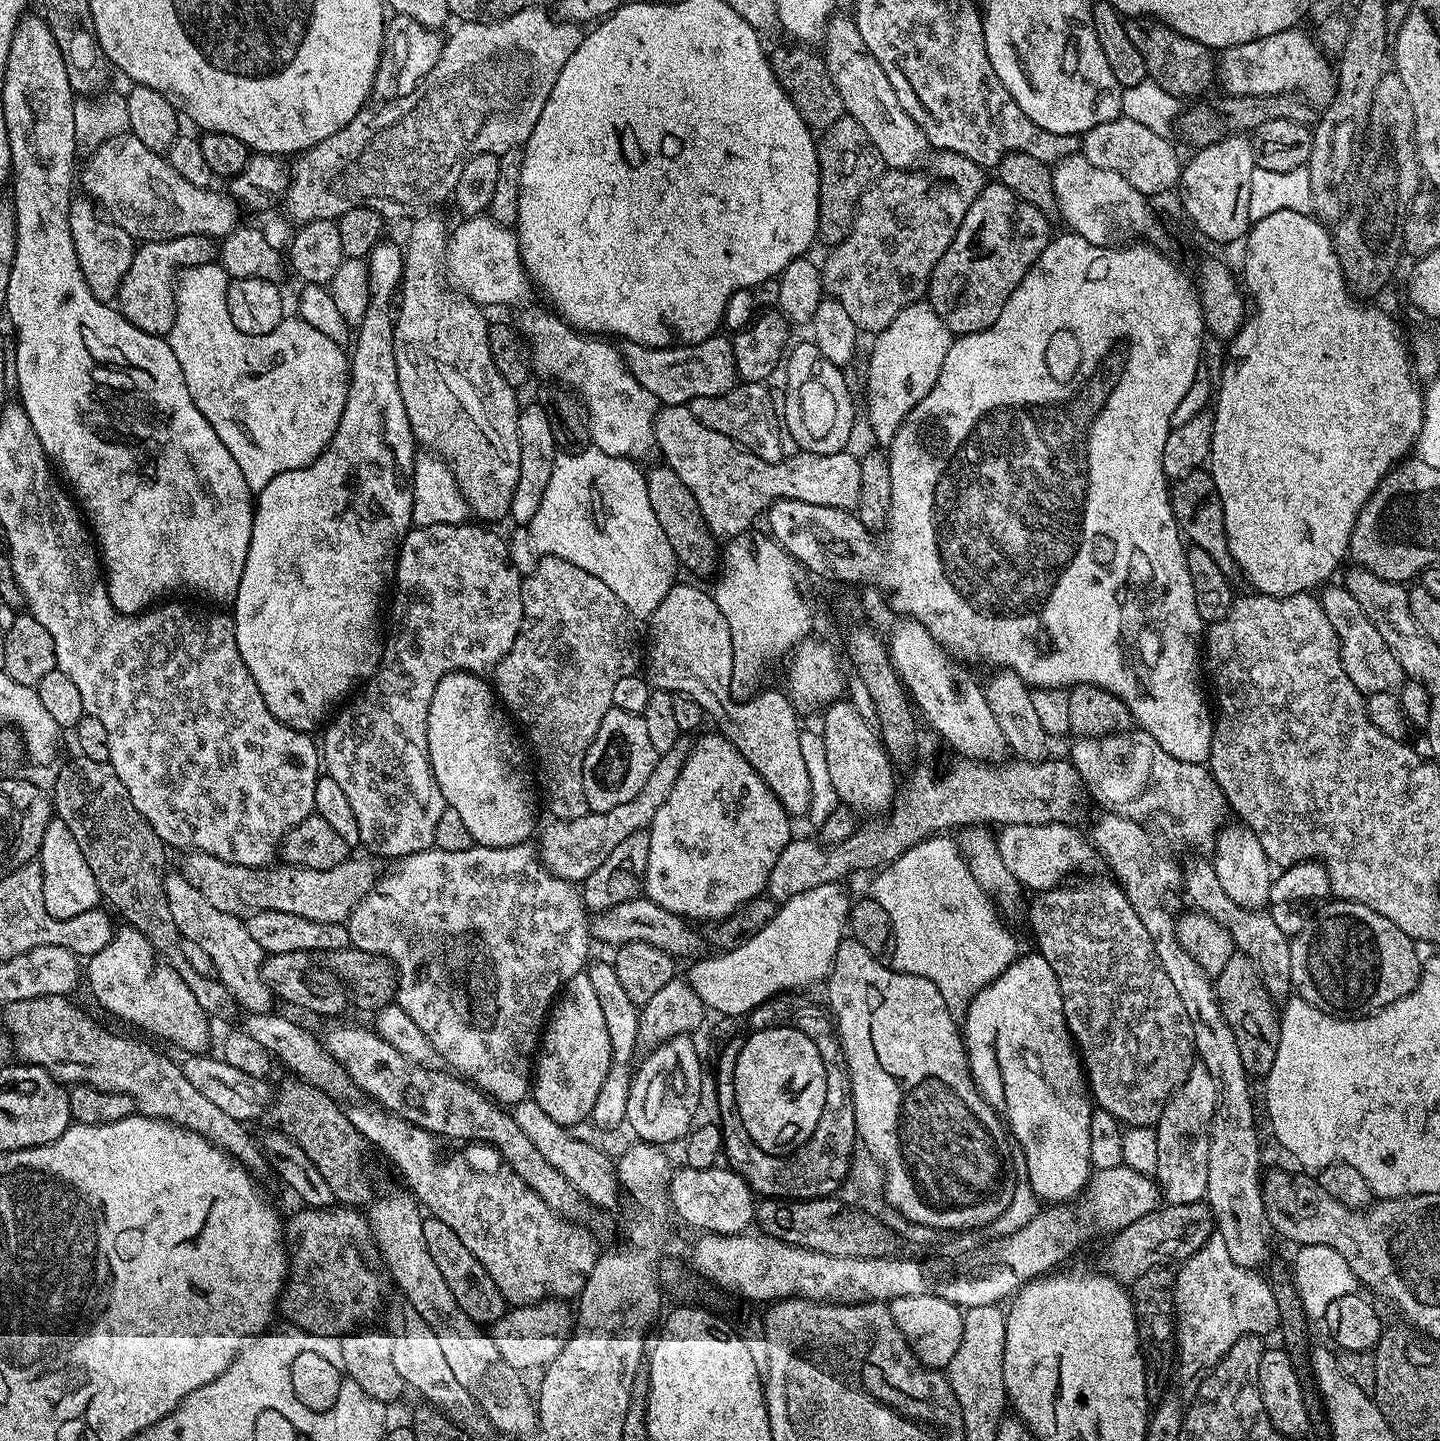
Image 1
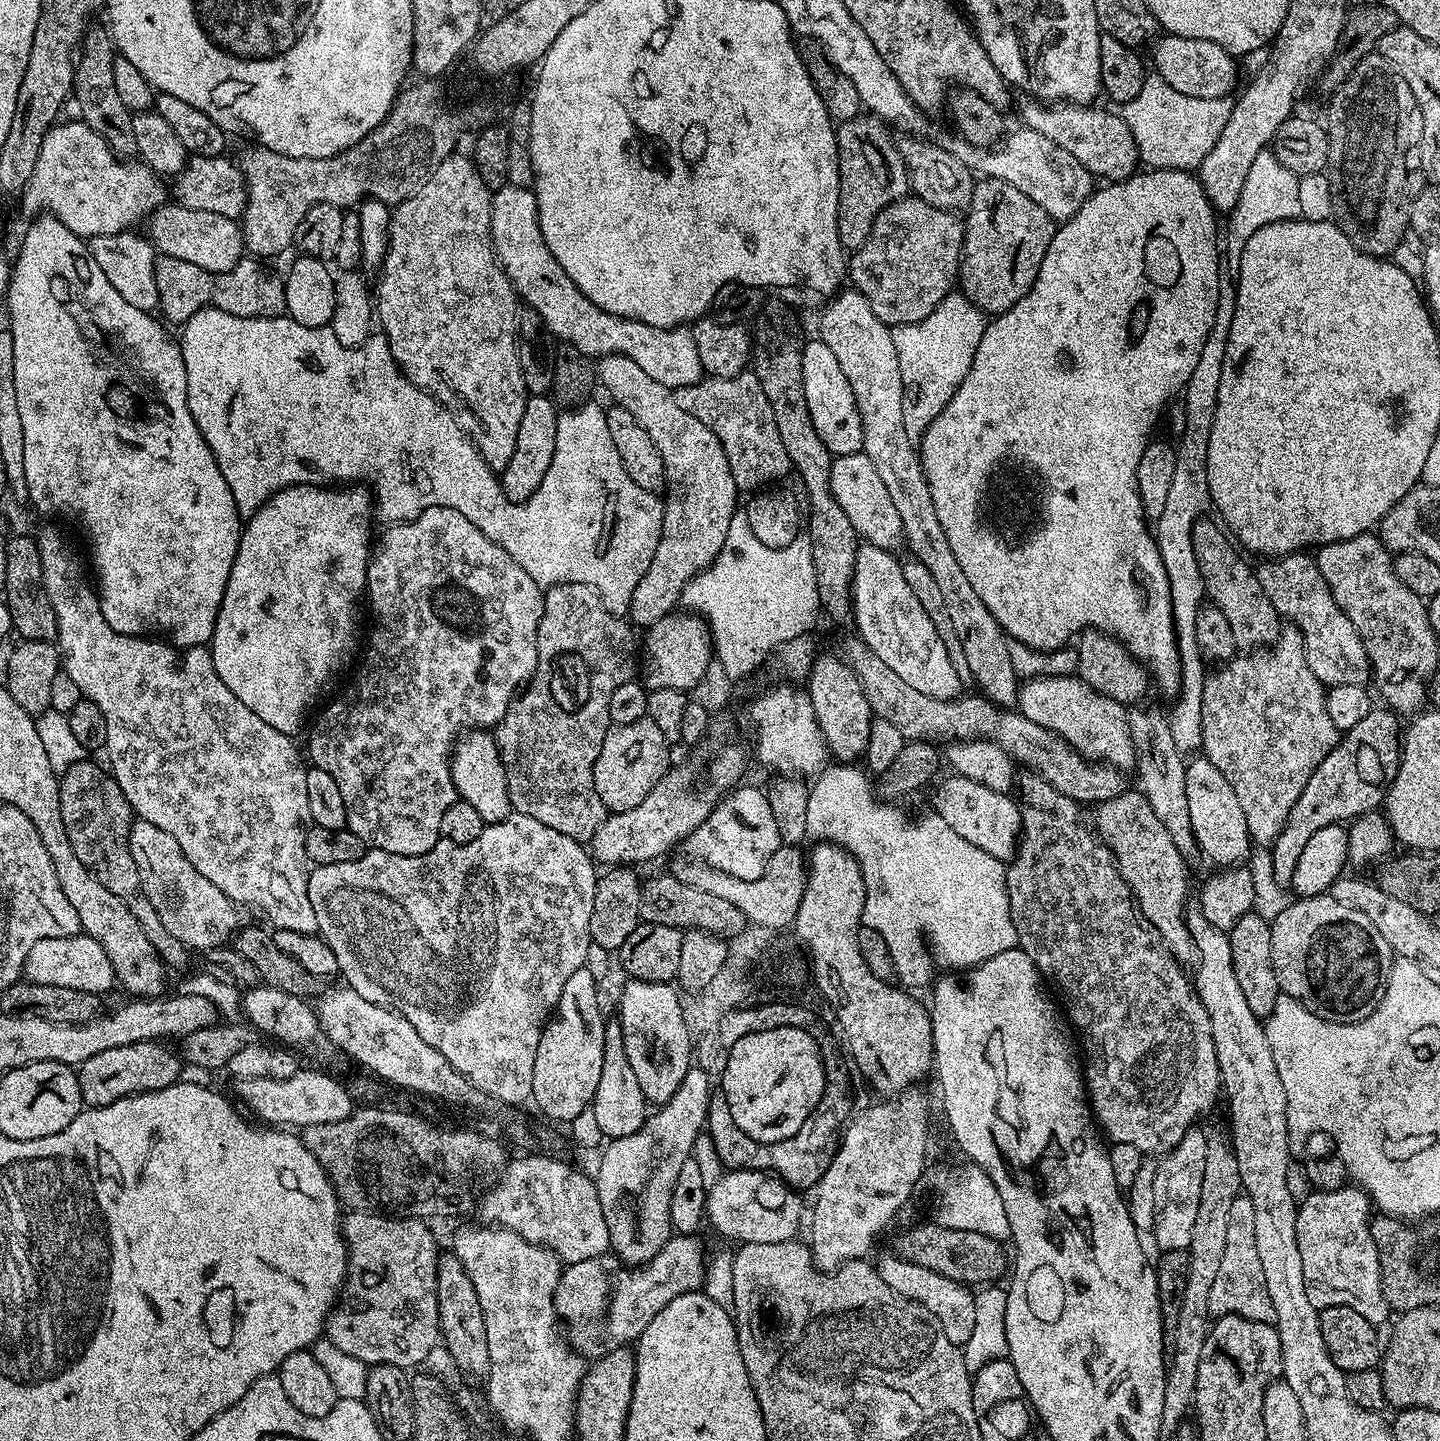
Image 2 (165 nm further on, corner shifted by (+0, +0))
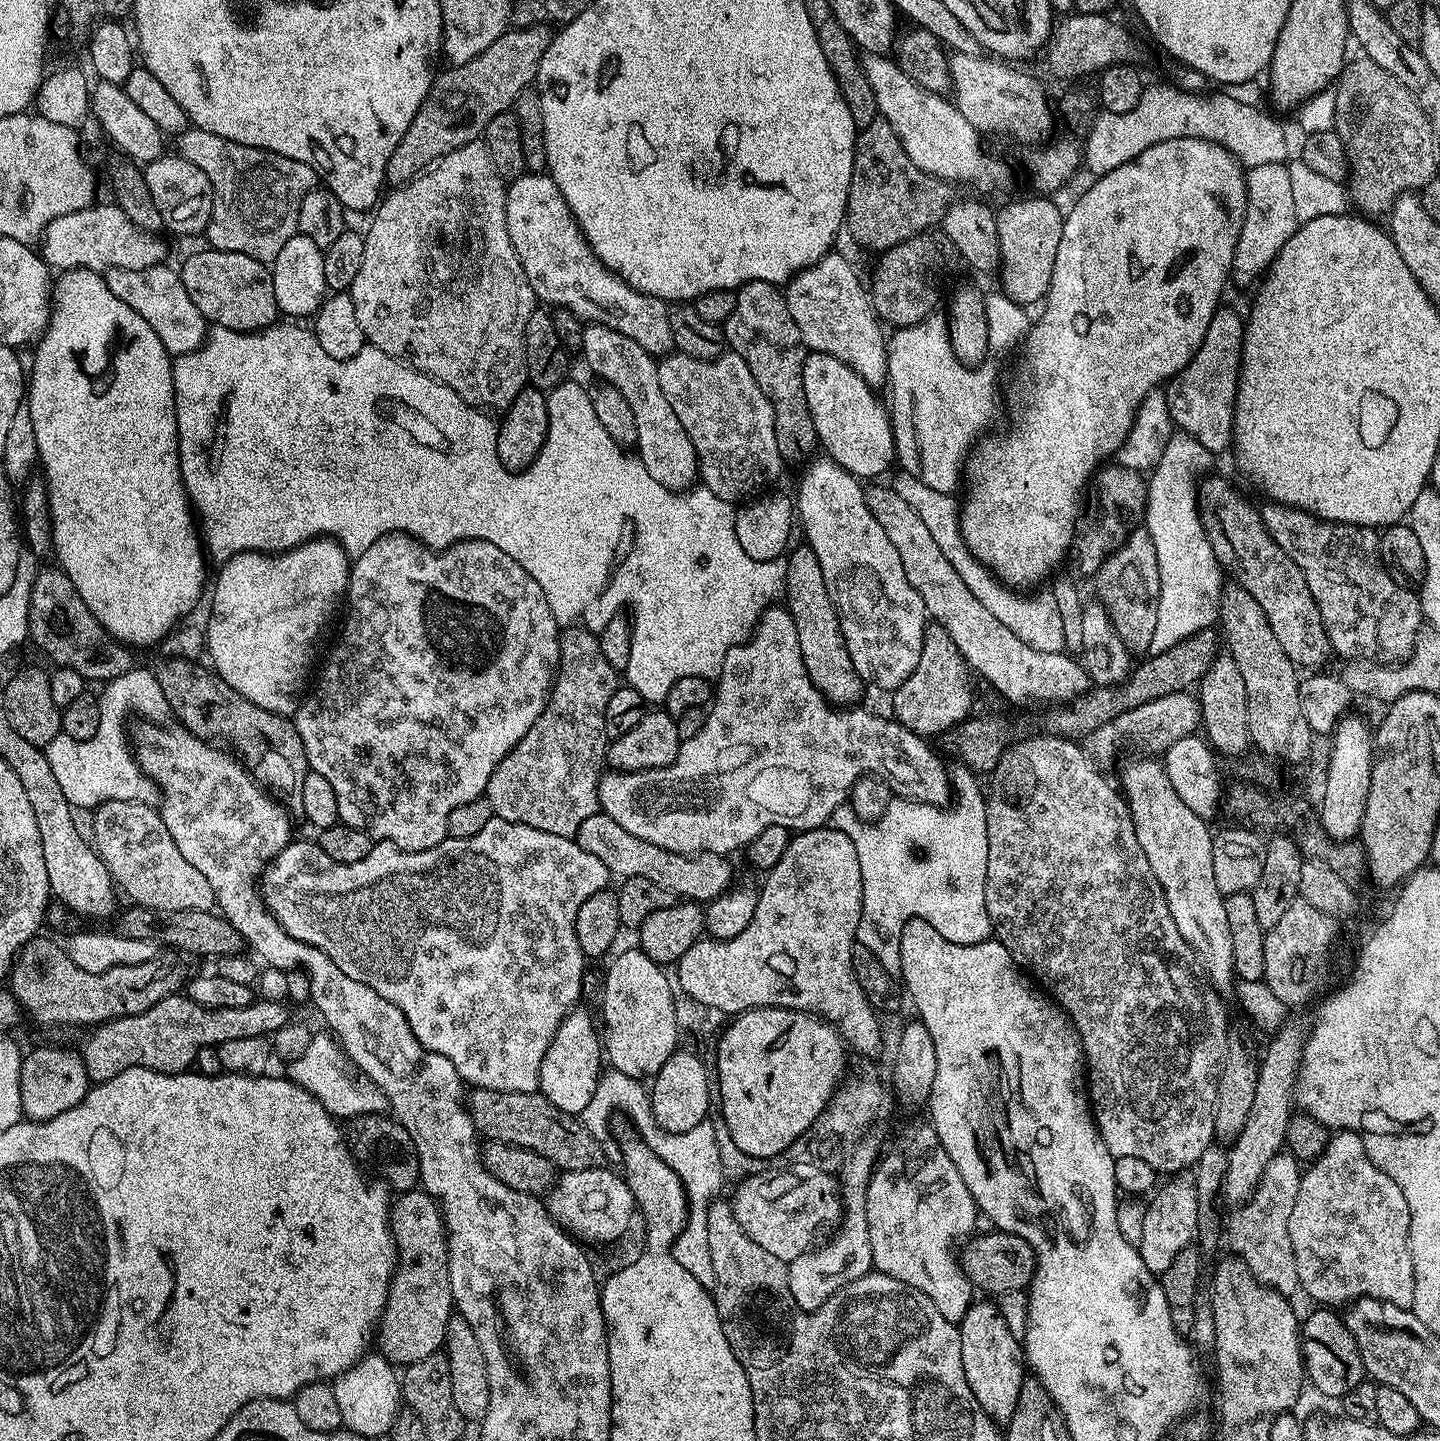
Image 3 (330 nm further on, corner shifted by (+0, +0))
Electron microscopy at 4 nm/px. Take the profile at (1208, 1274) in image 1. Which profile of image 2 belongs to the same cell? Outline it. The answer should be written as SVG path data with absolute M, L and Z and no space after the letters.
M1238 1195L1230 1205L1230 1222L1226 1229L1226 1250L1214 1286L1210 1286L1210 1313L1213 1317L1242 1316L1254 1322L1275 1325L1276 1311L1270 1294L1266 1294L1266 1278L1258 1259L1258 1245L1254 1239L1254 1202L1246 1195Z

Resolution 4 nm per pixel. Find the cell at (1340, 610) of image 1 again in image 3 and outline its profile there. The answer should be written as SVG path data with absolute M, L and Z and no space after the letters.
M1209 475L1201 479L1198 484L1198 499L1200 502L1200 521L1206 530L1206 538L1216 555L1216 561L1219 562L1221 569L1228 572L1229 577L1234 578L1235 583L1241 584L1247 592L1254 594L1254 602L1262 606L1262 614L1266 614L1266 622L1270 622L1270 630L1274 630L1274 638L1278 638L1282 650L1300 670L1320 670L1327 662L1328 656L1333 655L1332 643L1328 641L1328 635L1322 622L1322 614L1318 614L1318 606L1310 594L1310 586L1306 586L1306 578L1302 578L1302 570L1274 542L1272 535L1266 530L1266 526L1260 517L1260 508L1252 505L1250 501L1244 500L1244 496L1228 480L1223 480L1220 476Z

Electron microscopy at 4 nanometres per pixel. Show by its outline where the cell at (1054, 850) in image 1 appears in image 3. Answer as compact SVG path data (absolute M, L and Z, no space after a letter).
M773 606L760 615L752 635L743 642L736 644L726 654L726 662L722 662L722 674L714 684L714 699L707 709L702 730L689 740L681 740L680 753L672 764L665 768L647 768L641 772L617 772L608 770L600 777L598 794L600 795L599 811L605 812L626 834L634 834L634 838L642 838L646 842L654 842L654 846L662 846L662 850L681 852L687 856L697 856L700 852L709 852L727 857L728 852L747 849L770 826L782 826L789 833L808 832L811 828L823 828L831 821L834 810L838 810L851 797L852 784L860 776L877 776L890 786L893 797L901 800L913 800L923 804L938 804L941 806L953 799L954 784L950 772L940 765L927 739L918 733L911 732L906 726L899 724L887 715L879 716L876 712L867 712L864 706L833 706L828 699L810 682L810 674L806 674L806 666L802 662L802 650L798 646L798 630L794 626L794 618L788 613L787 607Z

